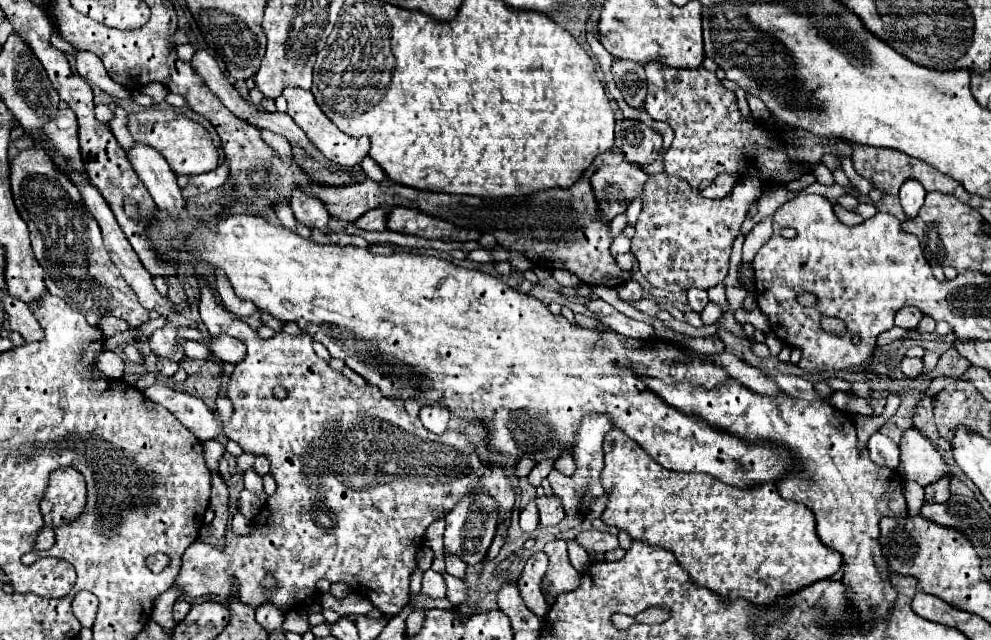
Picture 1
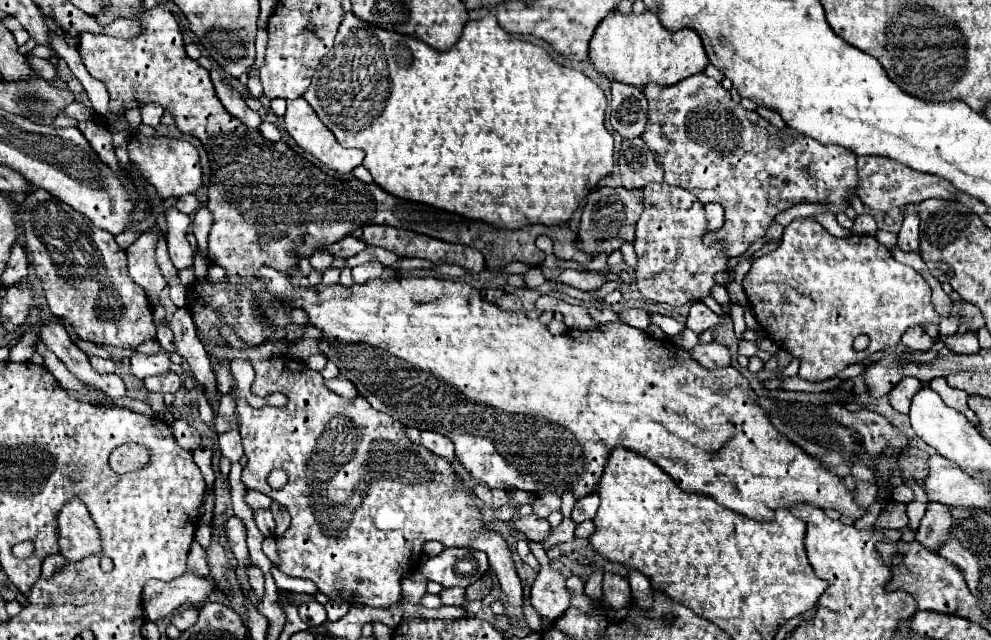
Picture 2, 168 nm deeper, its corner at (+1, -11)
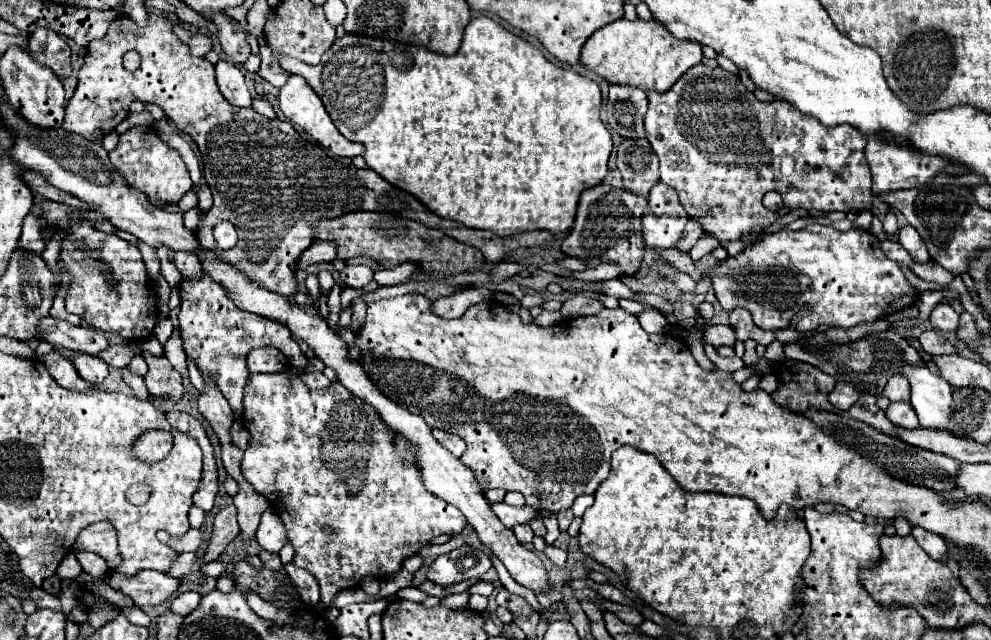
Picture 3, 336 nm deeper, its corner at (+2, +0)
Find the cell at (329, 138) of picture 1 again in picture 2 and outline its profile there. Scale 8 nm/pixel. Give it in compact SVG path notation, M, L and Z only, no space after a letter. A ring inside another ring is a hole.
M303 97L301 99L293 99L293 101L287 101L285 129L289 131L289 135L295 139L295 143L299 147L303 147L319 163L323 163L327 169L331 169L335 173L351 173L357 165L363 163L363 151L361 149L345 149L345 147L341 147L337 143L337 139L333 139L333 133L327 131L327 127L317 119L315 111L311 109L311 105Z

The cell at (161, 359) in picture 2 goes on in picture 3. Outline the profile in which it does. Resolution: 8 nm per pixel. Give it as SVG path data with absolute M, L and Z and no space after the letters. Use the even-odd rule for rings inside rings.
M112 344L112 346L108 346L106 350L102 350L94 356L104 360L112 368L124 368L124 366L128 366L128 362L132 358L132 348L126 346L126 344Z

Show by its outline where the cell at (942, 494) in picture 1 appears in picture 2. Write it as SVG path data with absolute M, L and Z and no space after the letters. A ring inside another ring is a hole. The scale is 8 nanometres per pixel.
M935 501L927 503L927 511L917 529L917 541L923 543L925 547L937 551L937 543L941 543L941 539L945 539L951 523L953 523L953 519L951 519L947 505L941 505Z

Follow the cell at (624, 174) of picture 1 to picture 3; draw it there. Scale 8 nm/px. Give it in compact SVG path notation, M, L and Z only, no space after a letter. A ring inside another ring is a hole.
M604 184L584 190L578 204L574 230L564 238L562 252L566 256L576 256L580 260L586 260L588 268L596 268L602 262L614 262L620 268L618 278L624 276L632 278L634 274L638 274L646 250L642 236L642 216L646 212L646 206L648 202L644 196L636 196L628 190L616 190Z

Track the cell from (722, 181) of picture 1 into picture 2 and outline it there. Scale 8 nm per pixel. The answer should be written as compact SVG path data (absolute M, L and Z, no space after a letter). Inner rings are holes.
M707 203L705 205L709 229L719 229L723 225L723 207L719 203Z

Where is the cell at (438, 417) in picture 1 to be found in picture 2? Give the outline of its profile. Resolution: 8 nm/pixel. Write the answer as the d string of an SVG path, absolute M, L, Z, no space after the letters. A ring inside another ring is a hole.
M421 431L421 445L425 445L431 453L441 455L441 457L445 457L449 461L453 461L453 457L455 457L451 439L447 439L445 435L439 435L435 431Z

